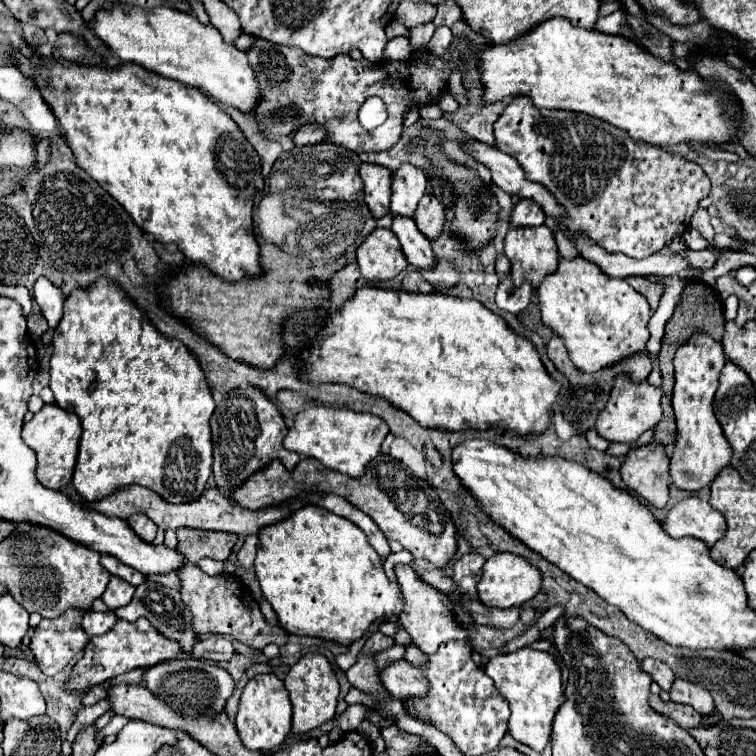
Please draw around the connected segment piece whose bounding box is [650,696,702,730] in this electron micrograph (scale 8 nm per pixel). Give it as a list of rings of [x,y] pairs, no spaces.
[[[650,696],[650,704],[652,704],[654,710],[658,710],[664,716],[672,718],[676,724],[680,724],[686,730],[692,728],[692,726],[698,726],[700,720],[702,720],[702,716],[696,710],[692,710],[692,706],[688,706],[688,704],[676,704],[672,700],[662,702],[660,696]]]

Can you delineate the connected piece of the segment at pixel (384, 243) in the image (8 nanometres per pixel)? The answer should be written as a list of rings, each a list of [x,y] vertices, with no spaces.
[[[376,228],[358,248],[358,266],[370,284],[380,284],[398,276],[408,260],[392,230]]]

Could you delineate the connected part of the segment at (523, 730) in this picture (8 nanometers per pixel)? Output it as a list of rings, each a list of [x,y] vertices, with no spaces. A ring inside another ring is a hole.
[[[526,646],[526,648],[520,648],[518,652],[490,658],[484,672],[494,680],[494,686],[510,704],[512,716],[508,720],[508,732],[518,742],[528,744],[536,752],[542,752],[550,740],[548,730],[552,730],[554,714],[564,702],[562,674],[556,658],[550,652],[542,652]]]

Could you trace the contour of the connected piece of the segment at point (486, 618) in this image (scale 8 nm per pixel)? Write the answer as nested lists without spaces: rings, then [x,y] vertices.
[[[470,602],[466,604],[466,610],[470,612],[470,616],[474,618],[476,624],[484,624],[496,630],[510,630],[522,612],[522,606],[514,606],[508,610],[484,610],[484,606],[480,606],[480,602]]]

